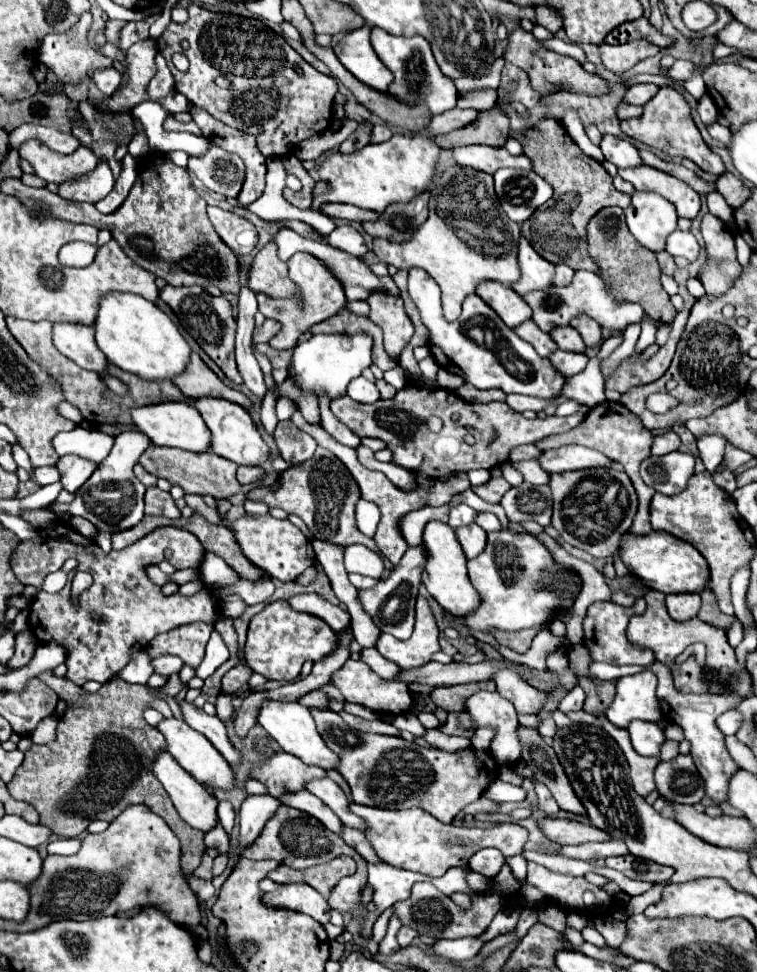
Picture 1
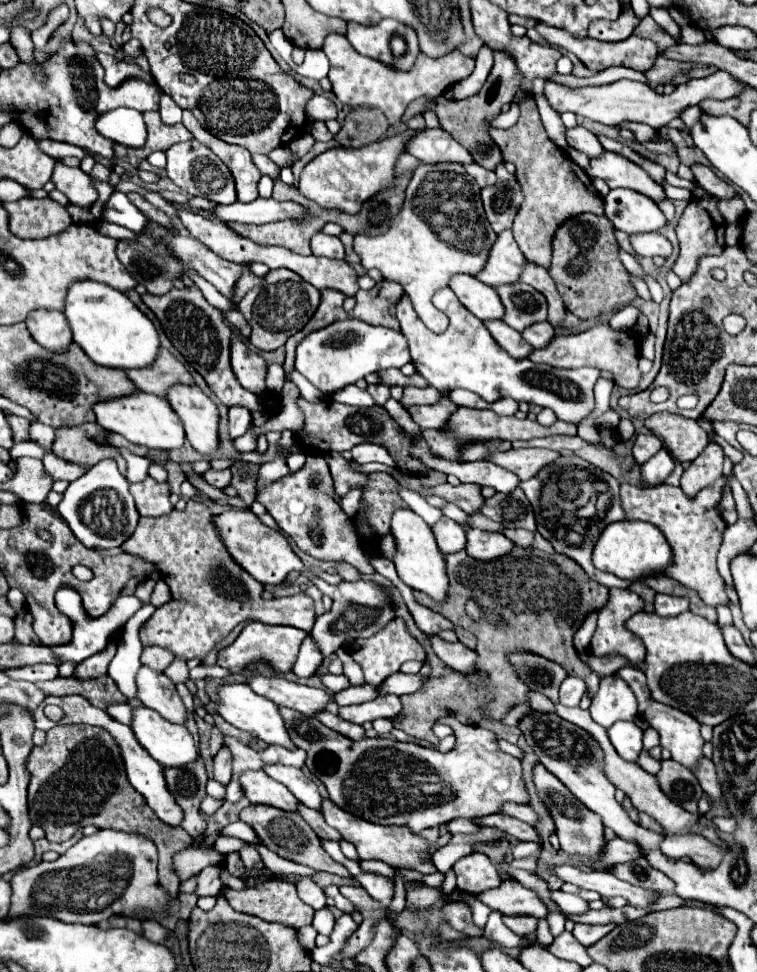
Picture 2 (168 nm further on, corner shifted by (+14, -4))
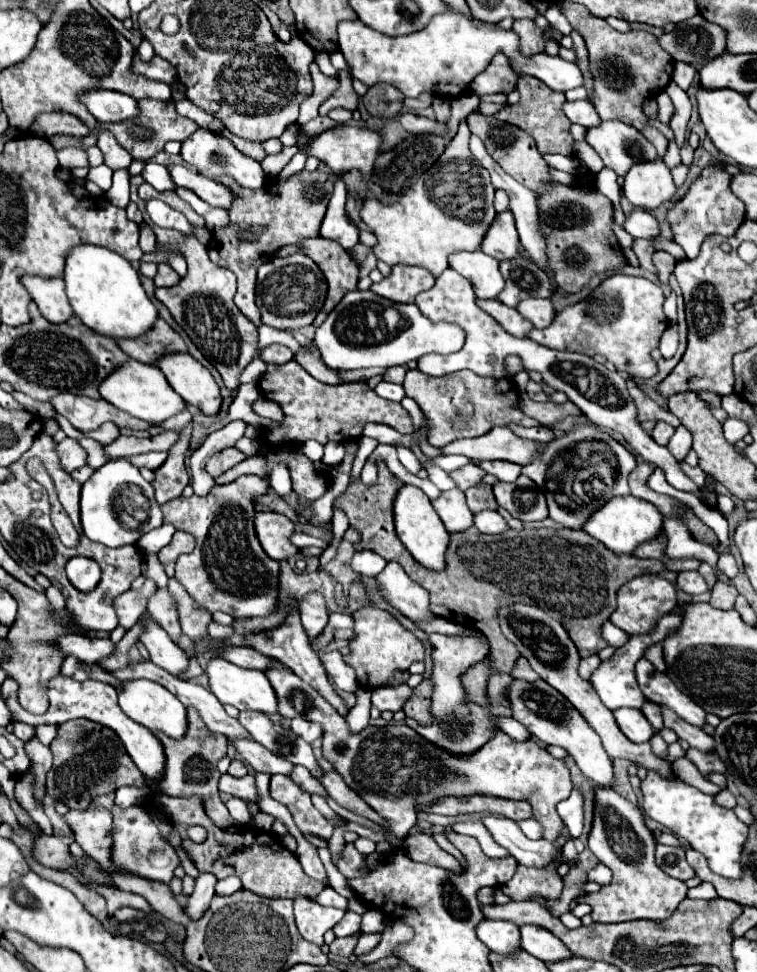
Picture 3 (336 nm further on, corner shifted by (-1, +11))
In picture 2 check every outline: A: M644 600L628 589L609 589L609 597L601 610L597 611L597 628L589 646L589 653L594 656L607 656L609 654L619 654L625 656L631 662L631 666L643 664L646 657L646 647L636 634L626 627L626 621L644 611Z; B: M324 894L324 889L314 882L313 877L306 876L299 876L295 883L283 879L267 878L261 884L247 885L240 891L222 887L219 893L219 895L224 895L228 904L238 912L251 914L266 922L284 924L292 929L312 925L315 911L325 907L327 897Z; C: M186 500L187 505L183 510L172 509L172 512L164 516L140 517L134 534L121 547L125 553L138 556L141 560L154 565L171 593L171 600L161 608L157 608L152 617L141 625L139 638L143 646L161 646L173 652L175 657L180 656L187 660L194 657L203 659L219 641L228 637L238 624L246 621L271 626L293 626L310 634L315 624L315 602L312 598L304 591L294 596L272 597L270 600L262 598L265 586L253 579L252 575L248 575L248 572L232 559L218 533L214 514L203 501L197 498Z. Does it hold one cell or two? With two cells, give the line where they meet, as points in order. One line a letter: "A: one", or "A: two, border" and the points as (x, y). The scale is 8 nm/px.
A: one
B: two, border (295, 883), (297, 895), (314, 911)
C: one

